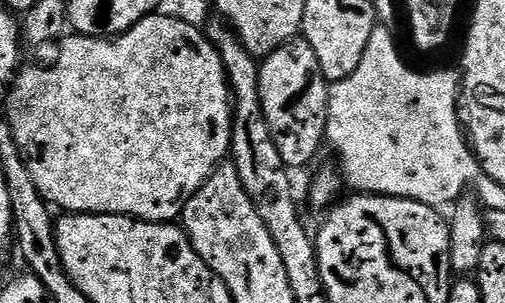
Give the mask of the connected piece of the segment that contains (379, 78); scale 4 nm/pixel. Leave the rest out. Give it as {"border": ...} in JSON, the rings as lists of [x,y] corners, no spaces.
{"border":[[[378,27],[372,33],[370,43],[364,52],[362,63],[358,63],[358,67],[354,71],[352,77],[347,77],[341,81],[331,82],[328,91],[328,135],[327,140],[332,141],[336,147],[336,153],[340,156],[340,161],[344,164],[343,176],[353,181],[357,185],[357,190],[367,191],[370,193],[379,193],[386,197],[405,197],[411,201],[418,203],[443,207],[442,205],[451,206],[453,203],[465,196],[468,184],[476,177],[476,169],[478,173],[478,162],[474,156],[473,150],[470,148],[469,142],[466,140],[465,130],[462,128],[462,121],[460,125],[460,113],[456,110],[456,97],[461,96],[462,81],[459,76],[456,77],[450,70],[444,69],[441,73],[415,73],[406,62],[400,58],[400,53],[396,50],[394,42],[388,38],[387,28]]]}

